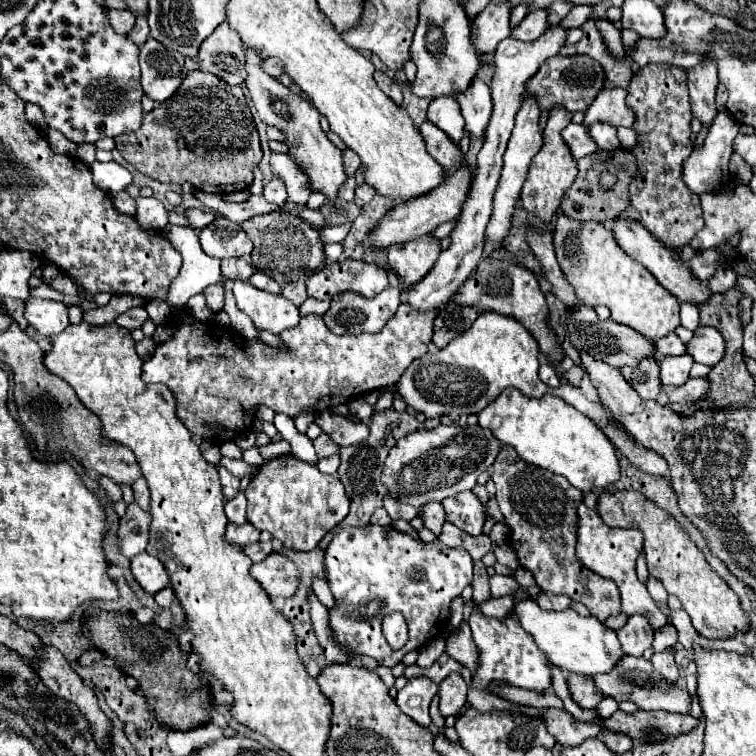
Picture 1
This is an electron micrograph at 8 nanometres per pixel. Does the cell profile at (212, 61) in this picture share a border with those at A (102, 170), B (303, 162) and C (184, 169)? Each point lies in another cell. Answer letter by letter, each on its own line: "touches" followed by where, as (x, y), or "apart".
A: apart
B: touches (246, 65)
C: touches (219, 77)

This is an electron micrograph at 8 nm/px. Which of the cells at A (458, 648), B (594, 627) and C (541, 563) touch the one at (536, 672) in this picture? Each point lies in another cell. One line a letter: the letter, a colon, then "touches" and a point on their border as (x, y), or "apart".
A: touches (472, 635)
B: touches (530, 636)
C: apart

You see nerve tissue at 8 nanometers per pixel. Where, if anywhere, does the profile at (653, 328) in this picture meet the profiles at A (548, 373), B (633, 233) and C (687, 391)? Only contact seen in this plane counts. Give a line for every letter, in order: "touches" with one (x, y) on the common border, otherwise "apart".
A: apart
B: touches (645, 267)
C: apart

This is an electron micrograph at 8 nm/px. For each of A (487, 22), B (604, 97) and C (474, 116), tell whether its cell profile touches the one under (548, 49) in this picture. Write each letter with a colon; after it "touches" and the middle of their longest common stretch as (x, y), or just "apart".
A: touches (499, 42)
B: apart
C: touches (491, 112)

